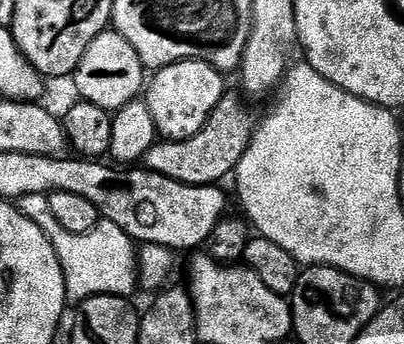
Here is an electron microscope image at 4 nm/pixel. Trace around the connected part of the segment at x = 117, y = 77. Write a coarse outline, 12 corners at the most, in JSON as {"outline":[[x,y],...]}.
{"outline":[[92,39],[72,82],[81,100],[117,111],[147,77],[136,47]]}

